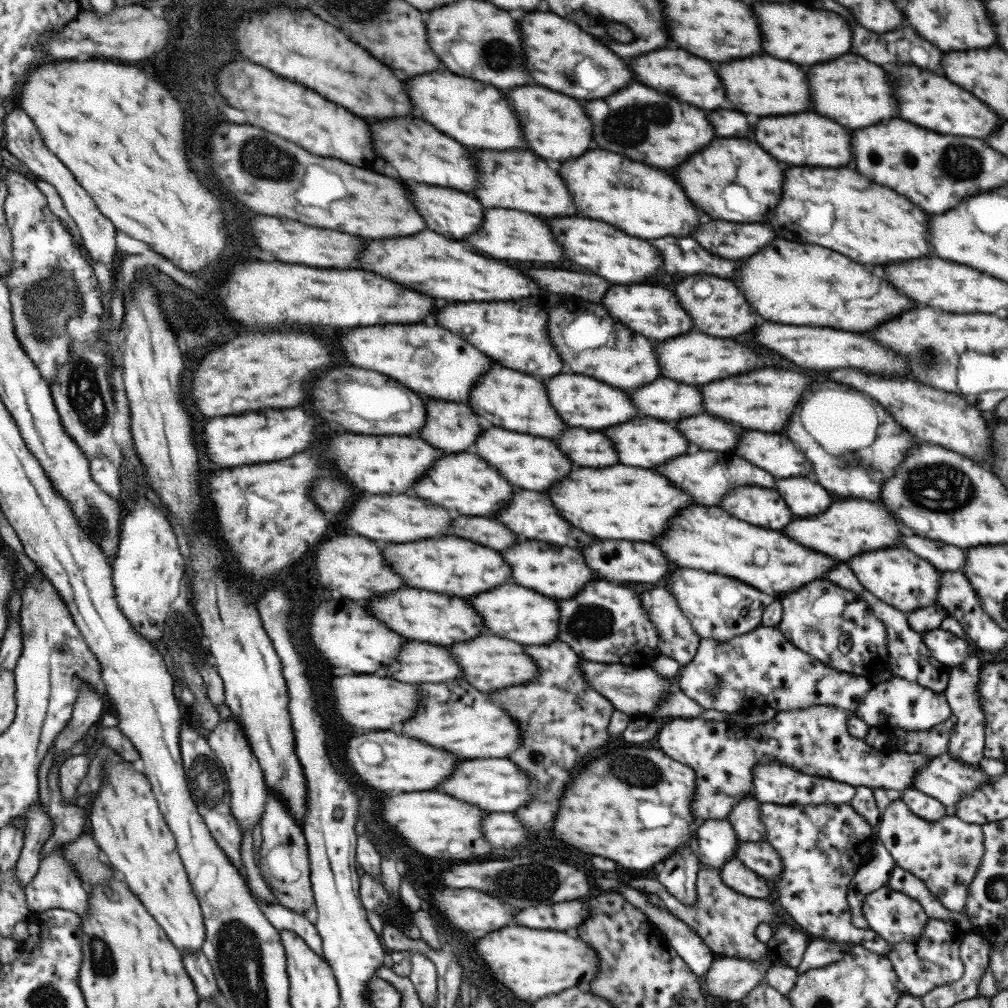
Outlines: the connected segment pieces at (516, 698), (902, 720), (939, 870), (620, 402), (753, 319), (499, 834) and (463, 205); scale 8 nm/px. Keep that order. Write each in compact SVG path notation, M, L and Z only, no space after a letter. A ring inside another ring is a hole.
M555 639L546 645L523 646L523 650L527 650L526 655L535 663L536 677L520 685L485 693L507 716L515 718L520 732L519 748L505 757L525 770L535 784L545 786L533 790L531 804L513 812L521 818L519 822L523 822L523 826L537 836L537 832L551 828L557 800L587 752L606 743L612 704L603 695L591 690L582 677L580 658L564 642Z
M891 677L885 682L872 684L872 687L863 695L853 716L859 717L865 724L880 729L902 728L906 731L922 731L943 722L951 710L945 701L943 693L931 692L914 682Z
M895 799L879 816L875 836L892 856L894 864L918 878L941 908L944 906L955 912L962 910L967 885L972 881L984 851L981 825L963 822L954 814L927 822L915 816L901 799Z
M557 374L555 378L543 380L543 386L547 390L547 398L551 406L555 406L555 412L559 414L559 418L563 418L563 422L569 426L601 430L607 426L627 422L629 418L637 416L627 394L623 394L621 390L609 388L607 384L597 382L593 378L585 378L581 374Z
M695 276L683 278L675 286L675 296L679 298L679 304L689 314L689 318L693 320L693 328L703 332L703 334L717 336L717 338L731 338L731 336L739 336L743 332L749 332L749 322L751 322L751 328L753 328L757 324L757 316L753 312L749 316L749 304L745 302L743 294L729 280L721 280L721 278L713 278L713 276L707 276L705 280L713 288L713 292L707 298L695 298L693 296L691 286L695 282Z
M485 814L481 822L484 839L491 848L509 849L523 840L527 834L513 814Z
M418 182L407 184L407 190L411 194L411 204L415 206L415 210L419 210L419 216L423 218L423 222L427 224L429 230L443 234L445 238L451 238L451 240L461 240L461 238L469 237L477 232L485 208L473 196L455 189Z

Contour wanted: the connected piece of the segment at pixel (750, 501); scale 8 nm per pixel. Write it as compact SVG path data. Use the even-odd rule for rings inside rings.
M739 486L721 498L719 508L747 524L759 524L771 530L781 530L791 522L791 512L781 496L763 486Z

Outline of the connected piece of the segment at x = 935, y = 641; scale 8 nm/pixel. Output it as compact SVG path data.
M939 627L923 632L922 641L929 654L948 668L963 662L972 652L968 640L961 639Z

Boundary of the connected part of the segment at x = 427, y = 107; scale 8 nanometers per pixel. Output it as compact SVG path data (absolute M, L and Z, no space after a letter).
M447 70L409 77L406 86L407 96L417 116L455 142L465 147L489 150L509 150L515 146L525 148L517 118L501 94L503 90L485 86L485 83L457 76Z

